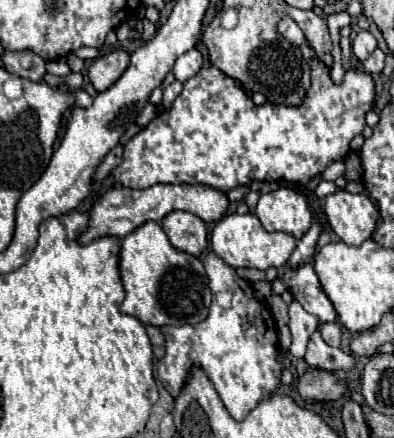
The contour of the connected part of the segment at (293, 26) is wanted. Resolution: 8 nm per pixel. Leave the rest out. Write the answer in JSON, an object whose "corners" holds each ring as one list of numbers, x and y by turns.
{"corners":[[283,17,277,25,279,35,301,49,303,57,311,65,311,87,307,97,299,107,285,107,275,103,255,105,251,99,237,99,237,83,227,77,215,65,203,67,195,77,183,83,181,95,173,101,167,117,155,117,145,129,141,129,123,151,123,161,111,171,113,179,129,189,147,189,157,183,201,183,221,191,229,191,237,185,249,185,251,181,295,181,309,183,315,175,333,163,345,159,349,153,349,143,355,135,361,135,365,127,365,115,373,109,375,101,375,83,369,73,359,69,347,69,341,83,333,83,329,67,321,63,315,55,315,49,307,43,301,27,291,19]]}

